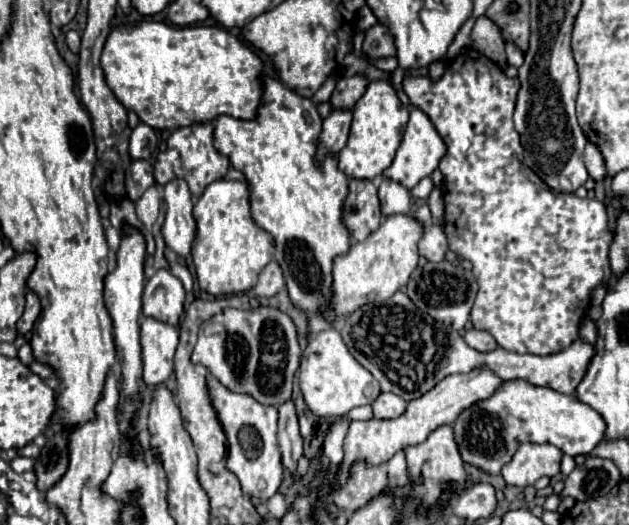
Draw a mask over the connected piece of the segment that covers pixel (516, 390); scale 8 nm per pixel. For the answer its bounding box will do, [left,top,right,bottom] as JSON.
[453,380,605,476]

